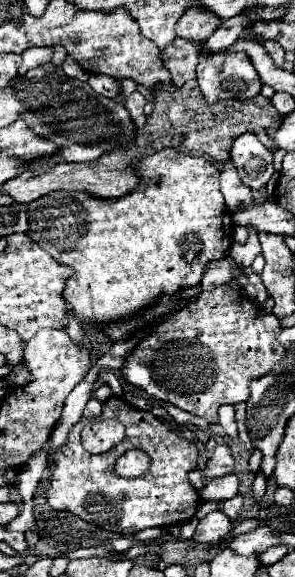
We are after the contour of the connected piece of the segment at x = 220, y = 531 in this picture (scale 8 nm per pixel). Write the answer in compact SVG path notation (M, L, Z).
M217 509L199 519L199 525L193 533L193 541L213 545L223 541L231 531L233 531L233 521L221 509Z

